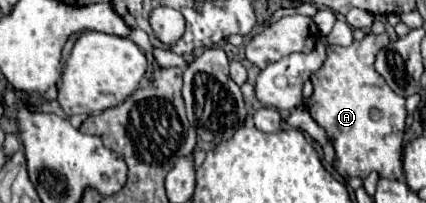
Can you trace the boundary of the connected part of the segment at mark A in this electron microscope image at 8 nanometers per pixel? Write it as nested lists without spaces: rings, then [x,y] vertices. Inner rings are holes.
[[[365,35],[363,41],[353,41],[349,47],[327,47],[325,65],[311,75],[313,95],[307,101],[309,115],[321,125],[337,153],[335,169],[341,177],[365,179],[375,167],[387,179],[401,179],[403,129],[405,129],[405,97],[399,97],[385,85],[385,79],[375,71],[375,55],[389,43],[389,35]],[[377,107],[381,119],[373,121],[369,111]]]

